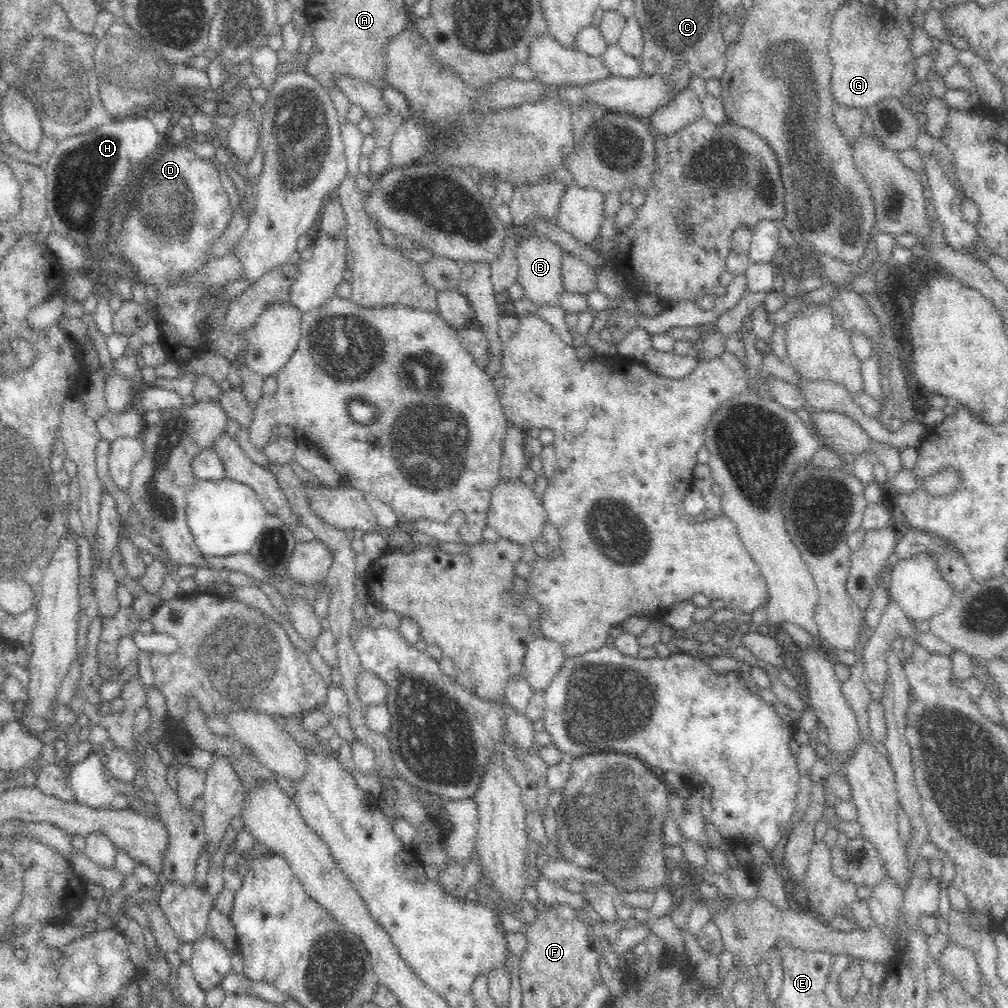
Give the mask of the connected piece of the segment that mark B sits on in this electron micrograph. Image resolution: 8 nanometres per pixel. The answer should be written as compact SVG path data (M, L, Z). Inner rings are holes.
M528 233L527 236L521 237L515 253L518 261L516 280L524 287L525 297L533 302L535 308L544 303L559 305L559 294L564 292L561 281L561 266L564 252L560 245L548 240L544 235Z

